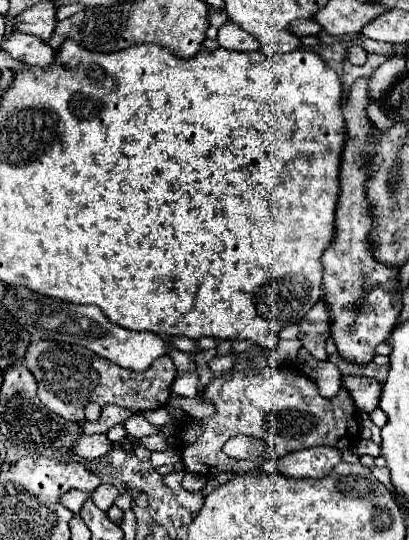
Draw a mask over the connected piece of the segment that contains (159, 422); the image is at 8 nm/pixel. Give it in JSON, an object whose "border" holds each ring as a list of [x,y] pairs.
{"border":[[[160,407],[160,409],[152,409],[152,411],[146,411],[144,417],[146,417],[148,423],[152,423],[154,427],[164,427],[164,425],[170,423],[170,415],[168,415],[168,411],[166,411],[164,407]]]}

